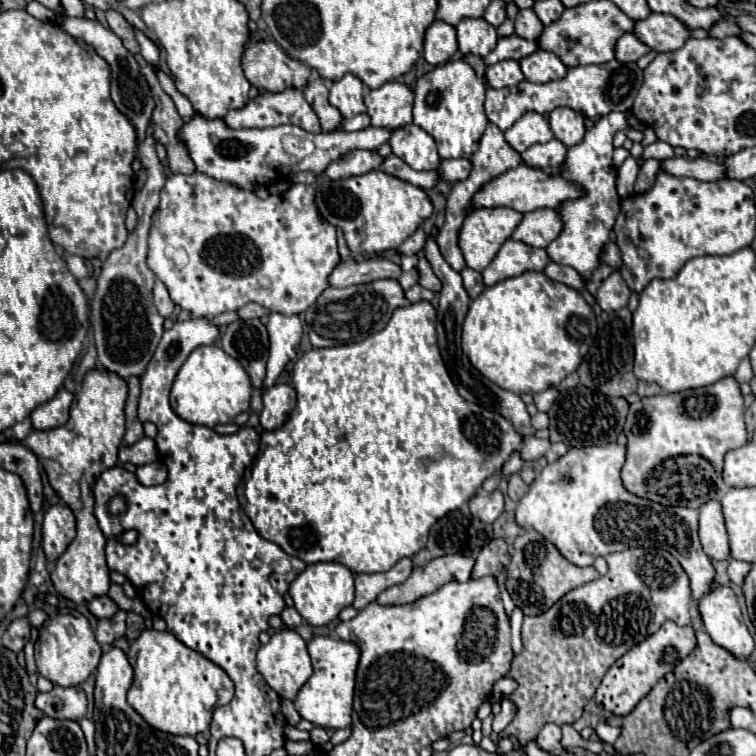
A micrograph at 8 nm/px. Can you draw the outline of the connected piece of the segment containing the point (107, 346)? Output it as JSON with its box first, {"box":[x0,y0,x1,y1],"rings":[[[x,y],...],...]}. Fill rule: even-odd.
{"box":[91,127,167,379],"rings":[[[151,127],[147,131],[147,139],[139,143],[139,159],[147,169],[147,183],[135,195],[133,209],[137,211],[137,225],[135,231],[129,235],[125,245],[117,251],[111,251],[109,257],[103,261],[101,273],[97,277],[97,291],[95,301],[91,303],[91,319],[93,319],[93,337],[99,367],[111,373],[117,373],[121,379],[141,377],[153,351],[157,349],[161,335],[163,335],[163,317],[157,313],[153,305],[153,281],[155,275],[147,267],[147,233],[151,227],[151,215],[159,205],[159,193],[167,181],[163,175],[163,165],[155,153],[155,141],[151,139]]]}

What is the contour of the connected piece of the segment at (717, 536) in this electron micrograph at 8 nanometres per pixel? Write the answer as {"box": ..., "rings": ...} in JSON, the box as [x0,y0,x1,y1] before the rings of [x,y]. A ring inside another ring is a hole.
{"box":[699,501,729,559],"rings":[[[709,501],[699,509],[699,541],[711,559],[729,559],[729,537],[719,501]]]}

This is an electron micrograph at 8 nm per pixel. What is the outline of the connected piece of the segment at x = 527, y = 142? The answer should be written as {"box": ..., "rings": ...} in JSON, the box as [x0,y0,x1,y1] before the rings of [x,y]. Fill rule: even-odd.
{"box":[505,113,553,153],"rings":[[[525,113],[519,121],[515,121],[505,131],[505,141],[517,151],[523,153],[531,145],[547,143],[553,139],[553,131],[547,123],[547,119],[539,113]]]}

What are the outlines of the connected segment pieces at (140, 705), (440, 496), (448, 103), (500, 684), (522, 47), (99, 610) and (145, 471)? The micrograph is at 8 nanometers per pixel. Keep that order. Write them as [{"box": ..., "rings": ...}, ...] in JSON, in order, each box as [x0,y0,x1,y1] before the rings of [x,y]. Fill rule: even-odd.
[{"box":[127,629,233,737],"rings":[[[147,629],[143,631],[129,647],[127,659],[133,667],[133,687],[127,693],[129,705],[155,729],[171,733],[171,735],[191,735],[195,737],[201,731],[207,731],[211,723],[211,715],[217,707],[229,703],[233,699],[233,681],[229,675],[215,665],[205,655],[189,649],[185,643],[181,643],[173,633],[169,631],[155,631]]]},{"box":[237,301,523,573],"rings":[[[429,301],[397,307],[391,315],[391,321],[387,323],[383,331],[373,333],[367,339],[353,345],[311,349],[299,357],[299,361],[293,367],[293,387],[297,391],[297,405],[281,429],[261,435],[261,451],[251,469],[251,477],[239,487],[239,493],[237,493],[241,507],[245,509],[247,517],[251,519],[253,527],[257,529],[261,537],[277,543],[285,553],[305,563],[337,561],[347,565],[353,573],[389,571],[399,559],[413,557],[419,549],[423,549],[427,543],[427,533],[431,525],[445,513],[459,509],[465,501],[469,501],[475,495],[477,487],[487,477],[491,477],[497,469],[501,469],[501,465],[513,453],[519,451],[523,437],[517,435],[509,419],[505,419],[503,415],[497,415],[495,411],[481,411],[479,405],[469,403],[459,395],[437,347],[435,317],[437,317],[435,309]]]},{"box":[413,61,489,159],"rings":[[[451,61],[441,67],[435,67],[431,73],[423,75],[415,87],[415,105],[413,105],[413,123],[425,129],[437,143],[441,159],[461,159],[471,157],[479,139],[489,123],[483,111],[485,103],[485,83],[475,75],[469,63]]]},{"box":[491,677,515,701],"rings":[[[509,677],[499,679],[499,681],[495,683],[495,689],[493,689],[493,693],[491,693],[491,699],[493,699],[493,701],[501,701],[501,697],[503,697],[505,693],[511,693],[513,689],[515,689],[515,681],[513,681],[513,679],[509,679]]]},{"box":[483,35,537,65],"rings":[[[509,35],[509,37],[499,37],[497,47],[483,61],[485,61],[485,65],[493,65],[493,63],[499,63],[503,59],[519,61],[519,59],[531,55],[533,51],[537,51],[535,41],[527,41],[527,39],[521,39],[517,35]]]},{"box":[89,595,119,619],"rings":[[[103,595],[103,597],[95,597],[95,599],[89,603],[89,611],[91,611],[97,619],[111,619],[119,609],[117,609],[117,605],[115,605],[107,595]]]},{"box":[135,461,167,487],"rings":[[[155,461],[155,463],[149,463],[149,465],[137,467],[135,475],[137,475],[137,481],[141,485],[145,485],[145,487],[159,485],[159,483],[163,483],[167,479],[167,467],[161,461]]]}]

